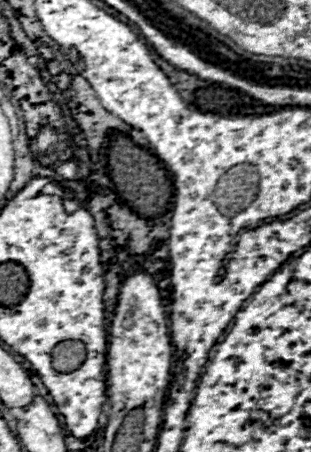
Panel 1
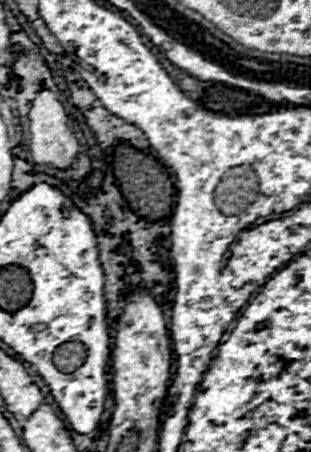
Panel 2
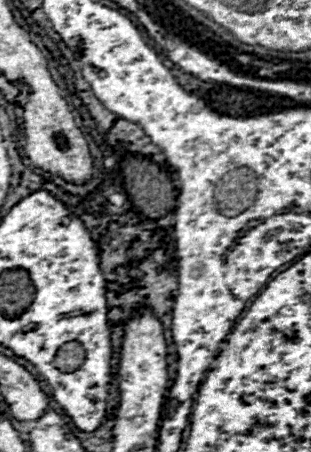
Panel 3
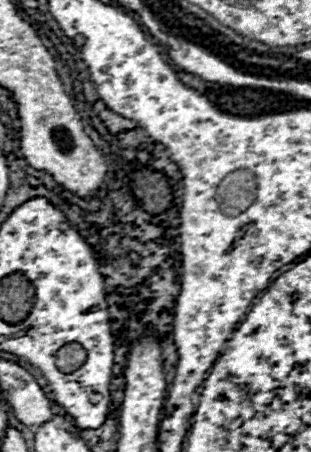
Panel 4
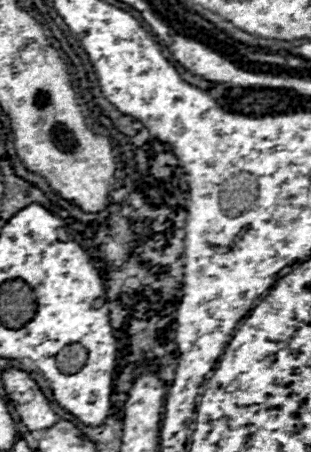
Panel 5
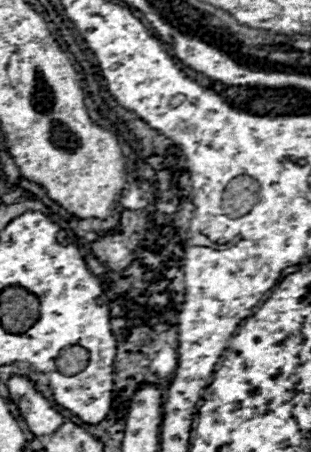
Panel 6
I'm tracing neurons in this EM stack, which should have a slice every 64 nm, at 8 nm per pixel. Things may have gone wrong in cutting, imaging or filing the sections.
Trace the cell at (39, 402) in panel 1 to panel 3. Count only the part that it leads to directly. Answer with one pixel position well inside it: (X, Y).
(58, 448)

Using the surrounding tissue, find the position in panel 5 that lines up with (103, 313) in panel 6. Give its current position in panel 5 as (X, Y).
(103, 313)

